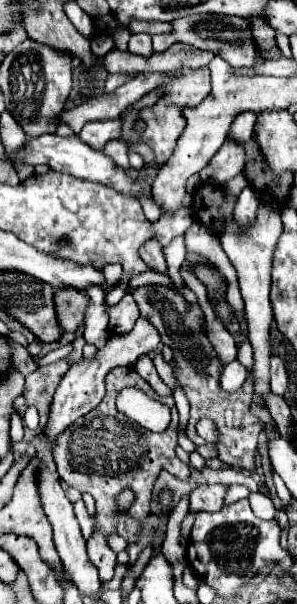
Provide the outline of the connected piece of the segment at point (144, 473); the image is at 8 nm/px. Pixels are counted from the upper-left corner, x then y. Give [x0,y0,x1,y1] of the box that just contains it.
[54,368,190,582]

